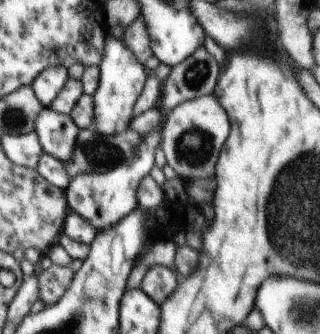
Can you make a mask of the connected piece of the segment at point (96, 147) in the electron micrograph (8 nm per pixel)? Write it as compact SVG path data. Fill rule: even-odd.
M94 127L79 131L69 162L64 163L67 177L72 180L78 174L104 174L127 158L139 145L143 135L128 128L118 135L97 133Z

